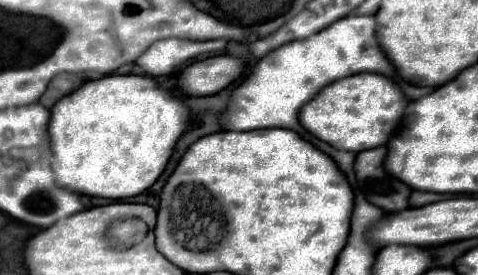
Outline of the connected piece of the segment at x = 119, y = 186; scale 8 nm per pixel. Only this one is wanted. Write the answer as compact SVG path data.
M105 76L83 84L73 94L61 98L51 110L49 140L53 152L55 182L73 192L99 198L131 198L151 188L165 172L177 140L189 128L191 110L169 90L163 90L149 76Z

